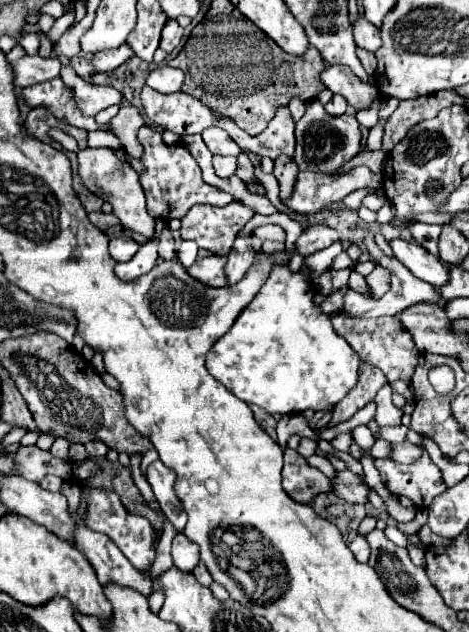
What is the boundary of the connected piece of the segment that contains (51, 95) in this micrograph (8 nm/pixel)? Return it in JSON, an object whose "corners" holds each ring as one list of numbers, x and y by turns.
{"corners":[[61,79,31,85,31,87,23,89,23,97,31,107,37,107,37,105,49,107,57,119,67,119,69,125,73,125,73,127,87,129,87,131,107,129,107,125,99,125,99,123,95,123,93,117,83,117,75,109,73,95,69,93,69,89,65,87,65,83]]}

